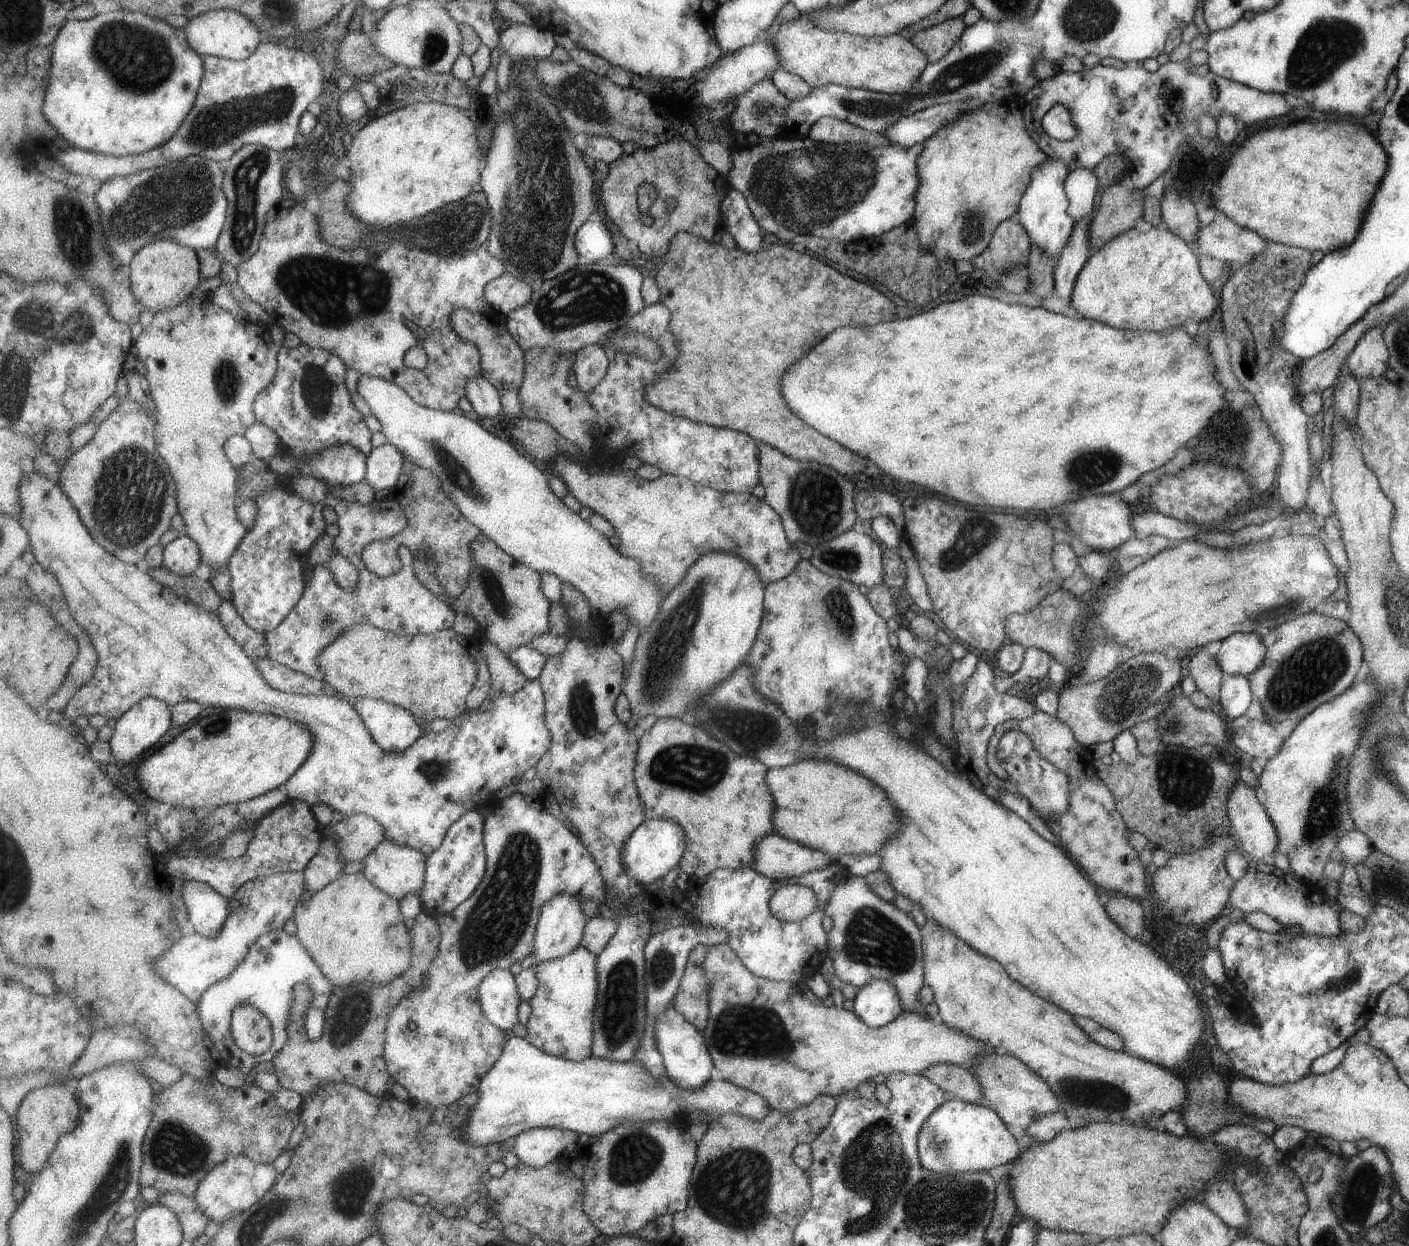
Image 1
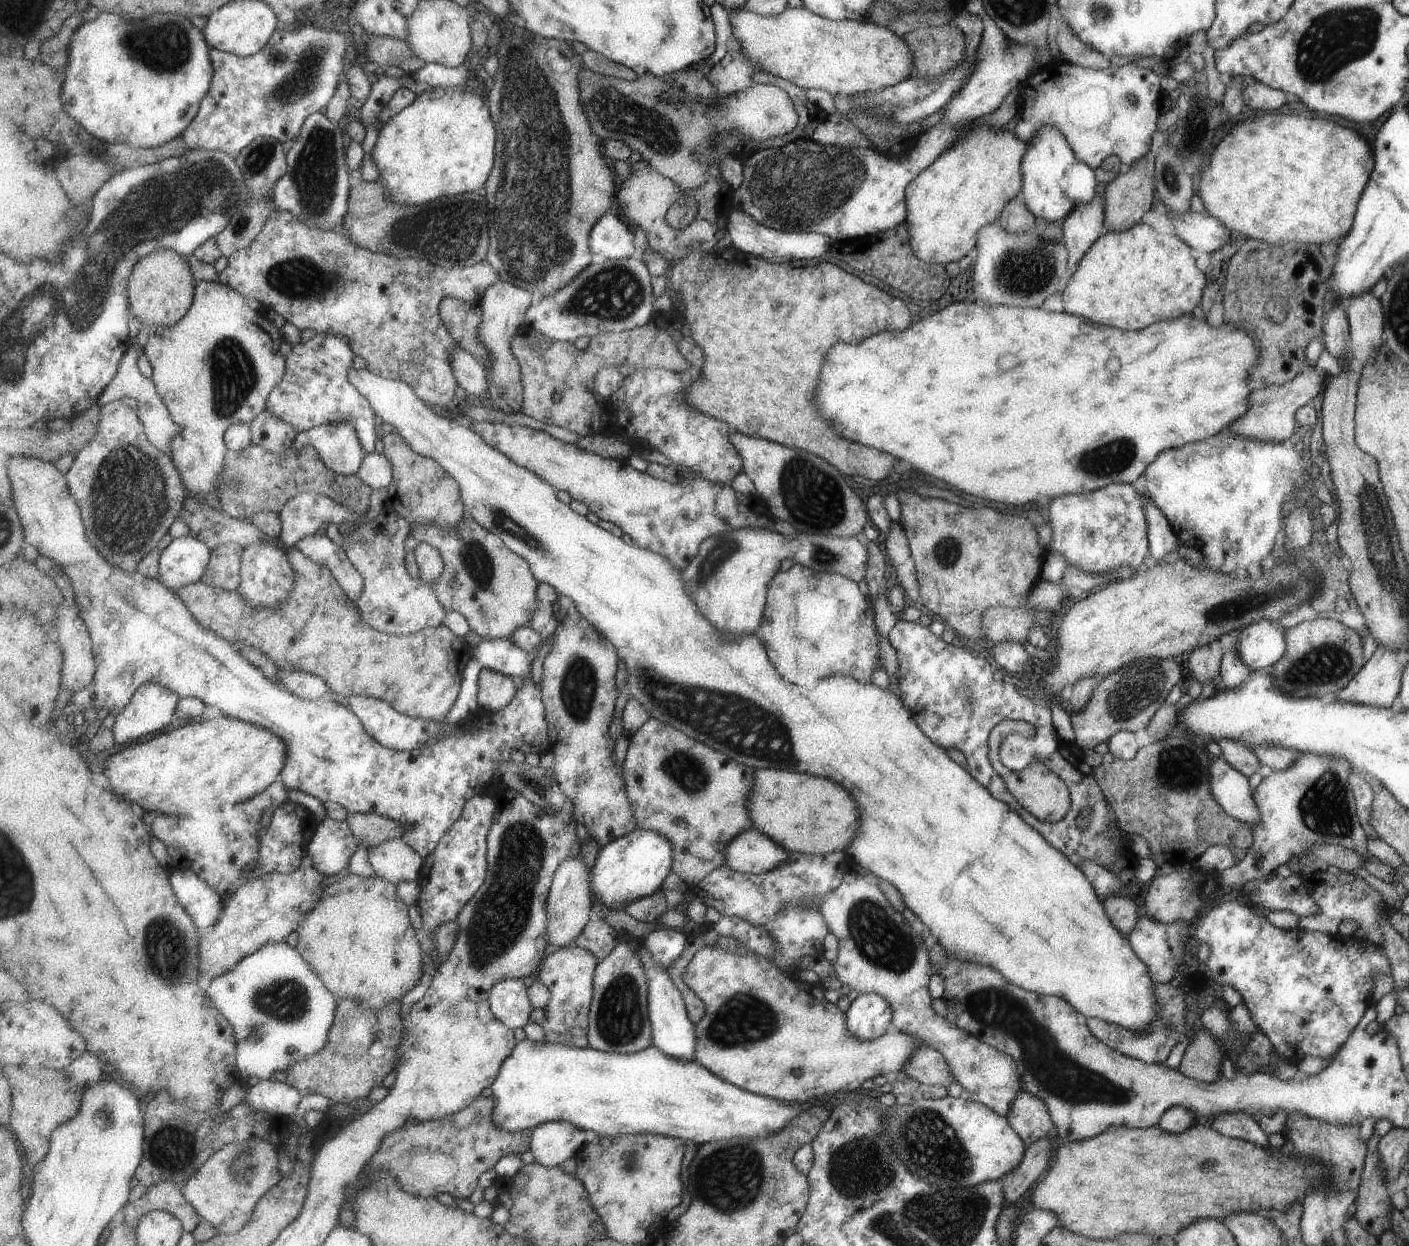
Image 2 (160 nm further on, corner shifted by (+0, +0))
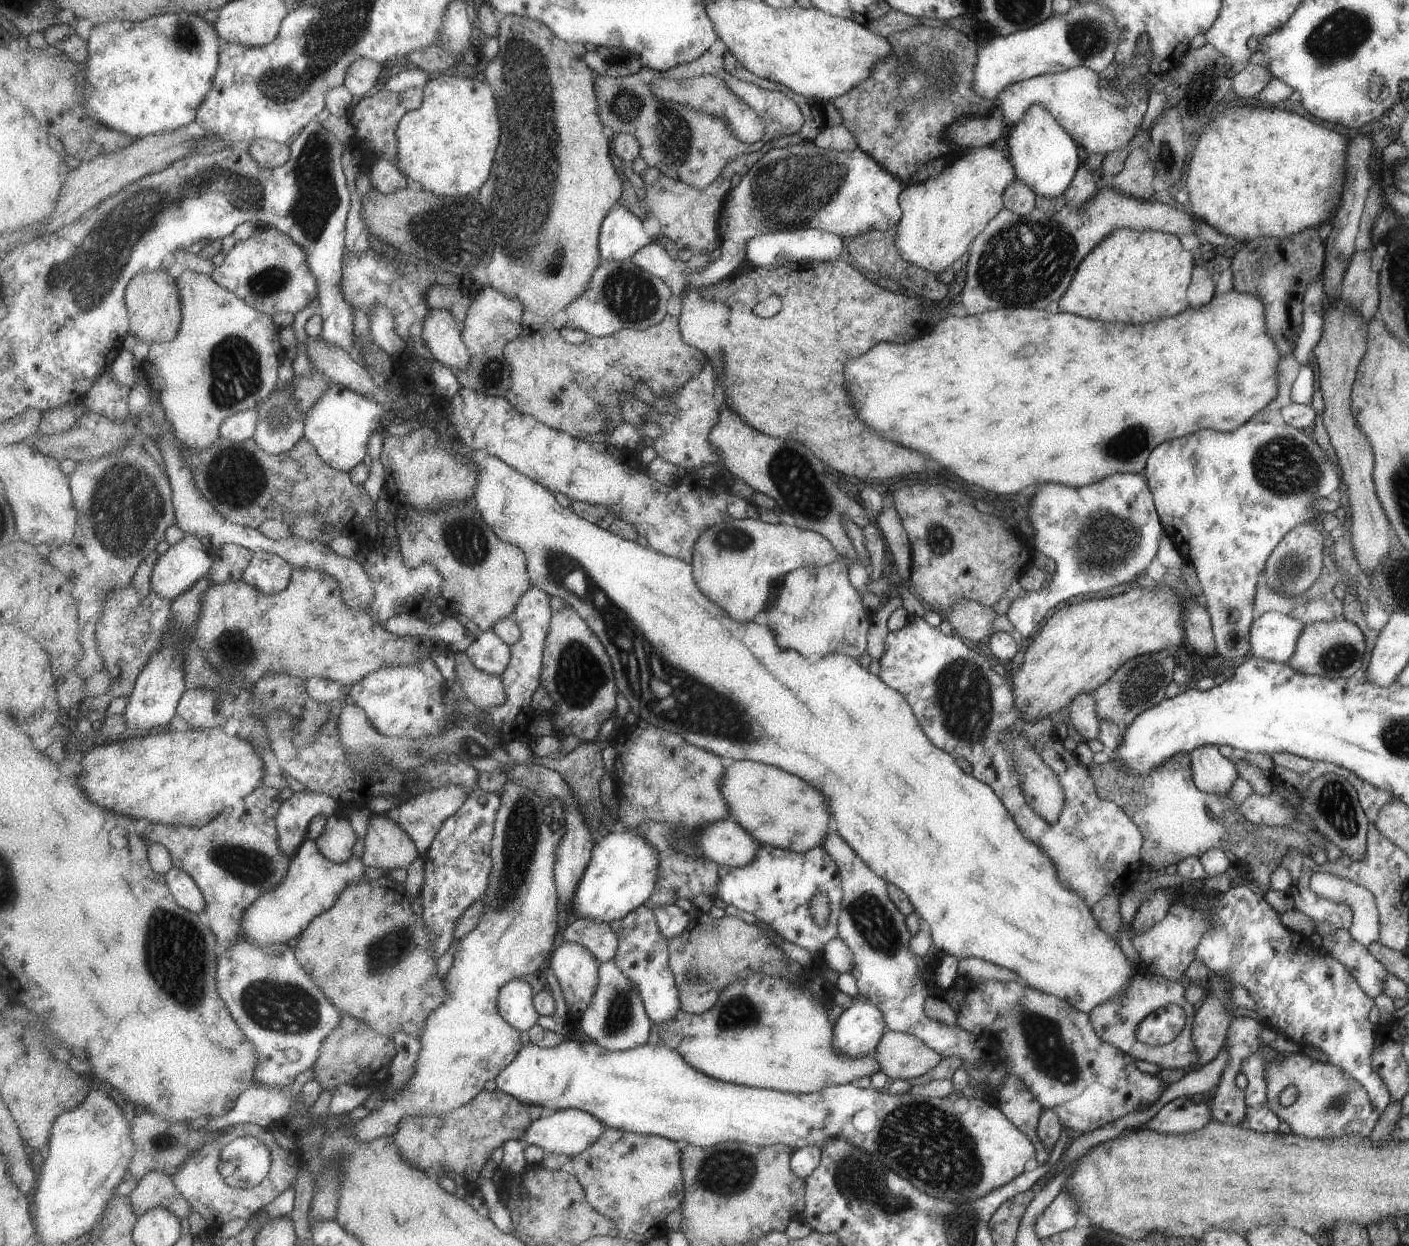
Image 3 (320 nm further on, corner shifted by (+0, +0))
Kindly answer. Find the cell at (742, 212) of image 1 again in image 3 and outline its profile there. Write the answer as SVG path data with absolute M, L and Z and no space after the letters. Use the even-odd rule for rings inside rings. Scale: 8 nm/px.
M796 228L786 231L771 231L754 236L747 245L748 258L755 266L780 267L785 263L797 265L801 262L832 261L840 258L844 253L846 240L836 234L810 228Z

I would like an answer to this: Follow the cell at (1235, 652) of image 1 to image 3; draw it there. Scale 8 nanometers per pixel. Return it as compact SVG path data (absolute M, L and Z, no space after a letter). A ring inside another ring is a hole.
M1277 611L1264 612L1249 629L1250 655L1276 663L1287 663L1305 625Z

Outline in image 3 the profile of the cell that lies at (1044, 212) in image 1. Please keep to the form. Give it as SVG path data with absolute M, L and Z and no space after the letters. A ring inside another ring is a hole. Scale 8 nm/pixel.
M1040 104L1029 106L1021 120L1008 128L1008 155L1017 179L1029 185L1037 197L1059 197L1067 190L1082 161L1079 147L1071 135Z

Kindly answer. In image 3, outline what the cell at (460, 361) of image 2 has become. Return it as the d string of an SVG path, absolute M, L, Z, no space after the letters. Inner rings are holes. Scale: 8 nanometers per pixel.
M433 309L424 322L424 341L432 356L444 366L466 369L470 352L462 337L464 326L447 309Z

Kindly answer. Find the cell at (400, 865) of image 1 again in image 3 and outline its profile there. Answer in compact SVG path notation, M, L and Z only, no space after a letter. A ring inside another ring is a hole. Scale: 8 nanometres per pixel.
M371 812L371 816L368 819L367 832L362 843L365 846L362 856L365 866L382 868L385 873L393 870L393 868L407 869L420 856L417 845L413 842L410 834L407 834L400 824L397 824L393 819L386 817L382 813Z

